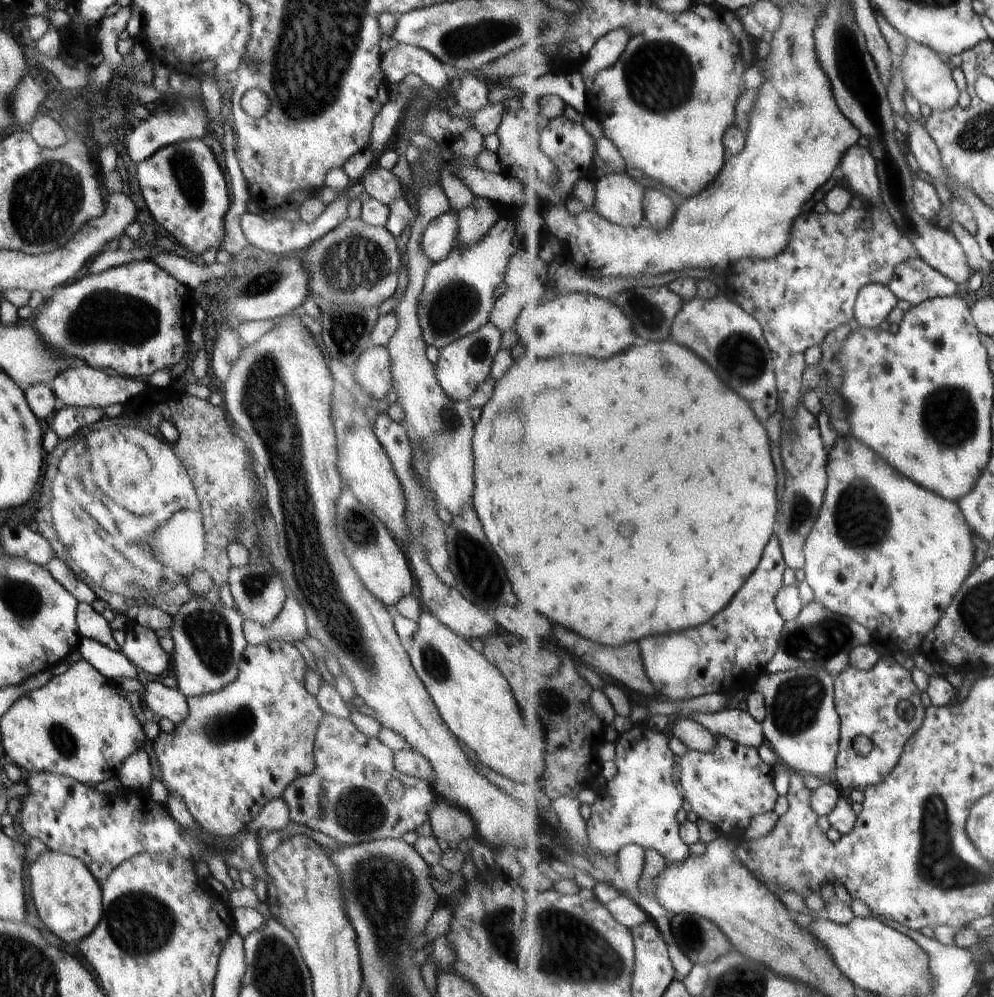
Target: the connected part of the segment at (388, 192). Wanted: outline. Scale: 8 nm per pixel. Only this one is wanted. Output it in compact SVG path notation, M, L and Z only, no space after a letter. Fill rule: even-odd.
M380 167L377 170L370 170L368 174L364 173L360 179L365 192L388 207L402 195L402 184L392 171Z

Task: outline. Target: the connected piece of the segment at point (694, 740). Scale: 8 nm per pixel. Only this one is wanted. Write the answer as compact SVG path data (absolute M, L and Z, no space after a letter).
M676 719L673 732L690 749L698 752L716 752L719 747L719 738L712 733L706 726L693 719Z

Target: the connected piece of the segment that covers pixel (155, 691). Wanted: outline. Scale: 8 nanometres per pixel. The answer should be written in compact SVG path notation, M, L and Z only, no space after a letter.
M148 682L144 685L142 704L155 716L163 717L174 725L181 724L189 714L188 698L178 688L167 688L160 682Z

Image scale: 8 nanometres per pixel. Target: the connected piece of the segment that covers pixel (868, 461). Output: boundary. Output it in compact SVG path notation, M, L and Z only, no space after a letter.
M855 437L850 440L839 439L836 449L831 453L829 464L829 488L827 499L820 519L812 530L806 546L807 568L806 581L815 593L815 600L827 606L834 613L851 617L872 634L879 638L887 638L902 649L902 652L922 652L924 640L941 624L951 605L955 603L956 596L963 590L968 578L978 568L976 565L975 532L968 525L967 517L958 501L946 499L938 493L918 485L910 477L906 477L898 468L887 462L878 452L869 448Z

